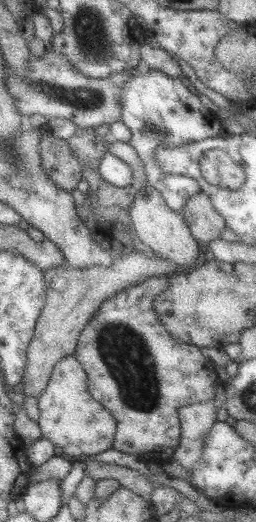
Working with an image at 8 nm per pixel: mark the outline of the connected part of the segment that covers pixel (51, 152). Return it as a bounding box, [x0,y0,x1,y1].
[39,128,81,191]

